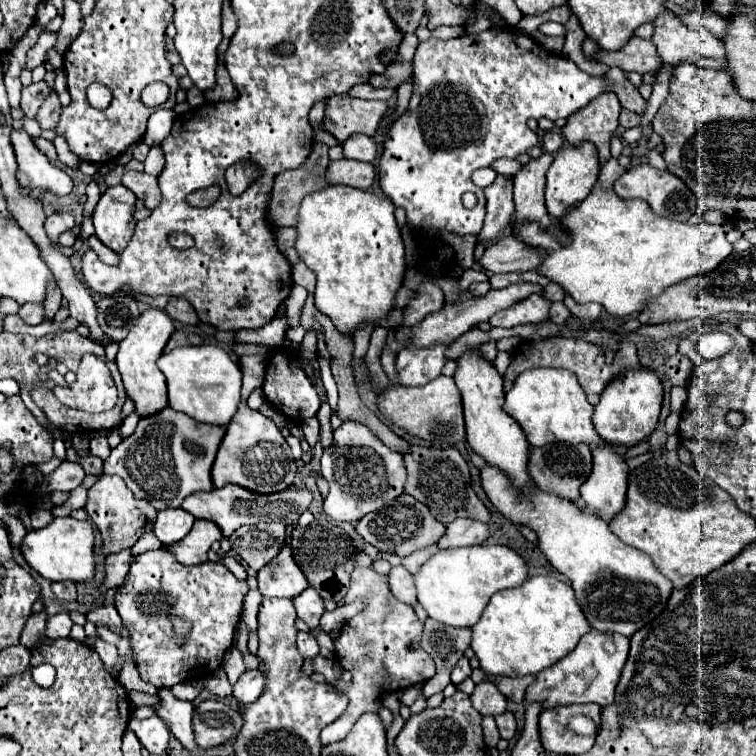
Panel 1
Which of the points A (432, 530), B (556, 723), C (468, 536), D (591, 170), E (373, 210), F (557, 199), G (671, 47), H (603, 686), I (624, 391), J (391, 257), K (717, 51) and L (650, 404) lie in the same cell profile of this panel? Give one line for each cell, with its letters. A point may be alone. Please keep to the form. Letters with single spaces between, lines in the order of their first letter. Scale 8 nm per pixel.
A
B
C
D F
E J
G K
H
I L

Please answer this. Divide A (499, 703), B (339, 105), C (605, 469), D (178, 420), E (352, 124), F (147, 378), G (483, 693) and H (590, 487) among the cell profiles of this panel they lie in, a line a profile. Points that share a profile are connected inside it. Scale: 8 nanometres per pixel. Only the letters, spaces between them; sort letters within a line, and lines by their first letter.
A G
B E
C H
D
F

